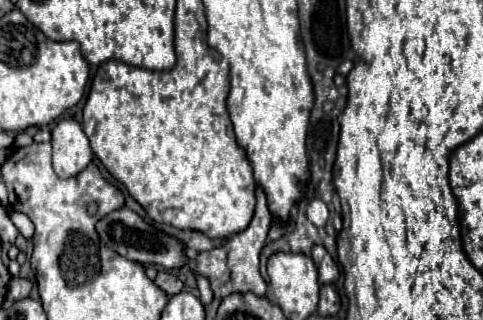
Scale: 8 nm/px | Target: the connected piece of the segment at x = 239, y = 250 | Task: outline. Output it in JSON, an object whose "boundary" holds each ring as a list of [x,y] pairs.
{"boundary":[[[258,186],[256,188],[256,212],[254,212],[254,218],[252,218],[250,226],[246,230],[234,234],[222,246],[218,246],[218,248],[214,248],[210,252],[198,254],[196,274],[202,274],[202,276],[206,276],[210,280],[214,298],[222,300],[228,294],[248,292],[248,290],[258,294],[258,296],[266,296],[266,282],[260,278],[260,272],[258,272],[258,256],[260,256],[260,250],[262,250],[264,242],[266,242],[266,236],[268,236],[268,230],[272,226],[272,220],[274,220],[274,216],[268,210],[266,194]]]}

